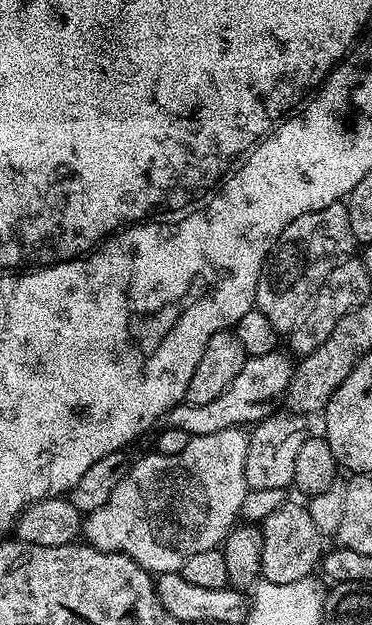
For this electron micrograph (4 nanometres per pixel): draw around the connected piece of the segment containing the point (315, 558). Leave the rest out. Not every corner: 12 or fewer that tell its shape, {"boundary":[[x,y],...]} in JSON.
{"boundary":[[303,505],[279,506],[262,532],[263,581],[294,584],[325,539]]}

